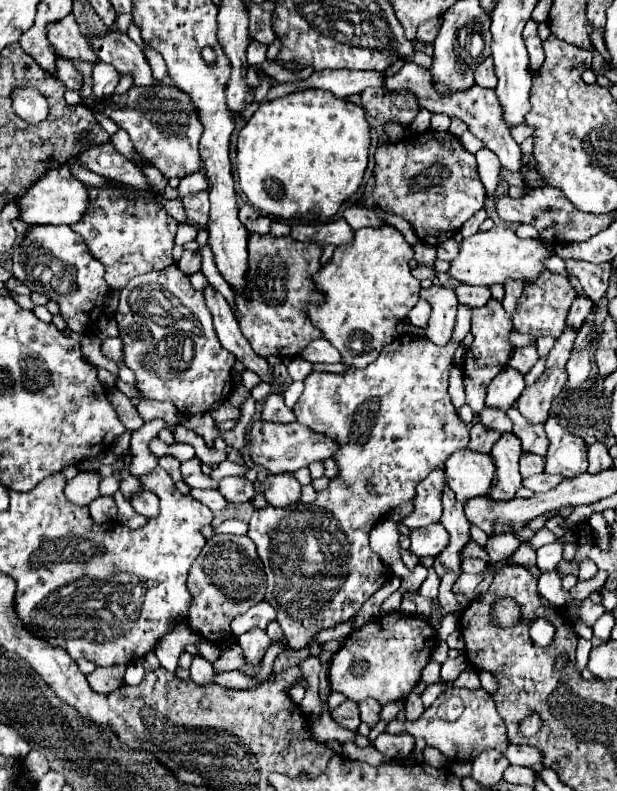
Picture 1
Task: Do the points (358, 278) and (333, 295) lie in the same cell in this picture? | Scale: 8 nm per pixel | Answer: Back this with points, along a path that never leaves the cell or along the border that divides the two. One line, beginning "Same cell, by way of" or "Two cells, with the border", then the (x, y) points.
Same cell, by way of (346, 287)

